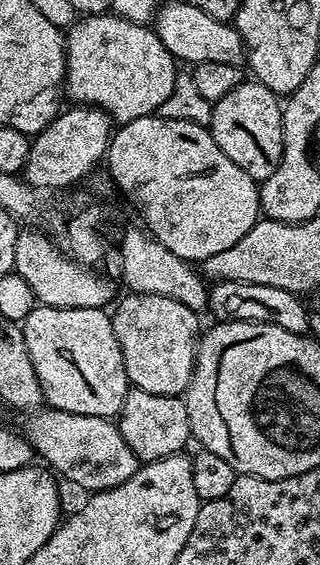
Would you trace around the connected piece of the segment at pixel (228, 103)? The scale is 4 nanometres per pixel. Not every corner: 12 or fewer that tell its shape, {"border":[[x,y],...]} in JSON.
{"border":[[242,80],[213,103],[213,138],[266,182],[283,152],[282,103]]}

